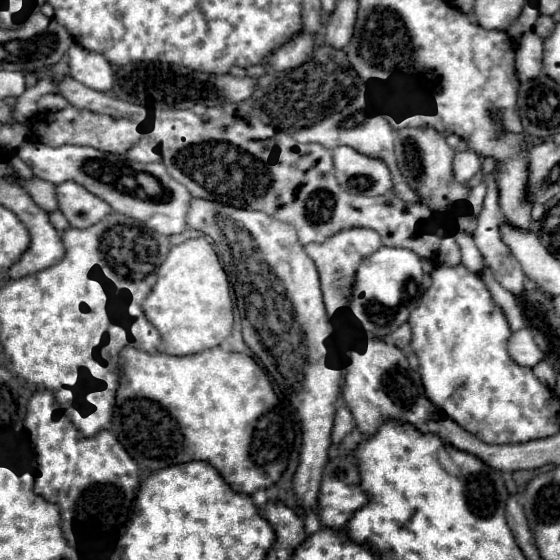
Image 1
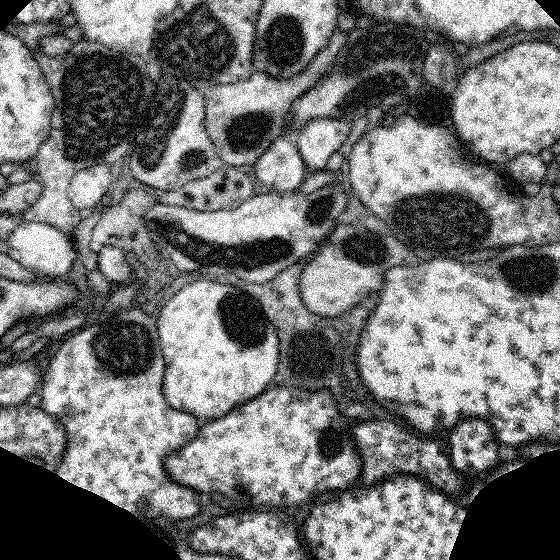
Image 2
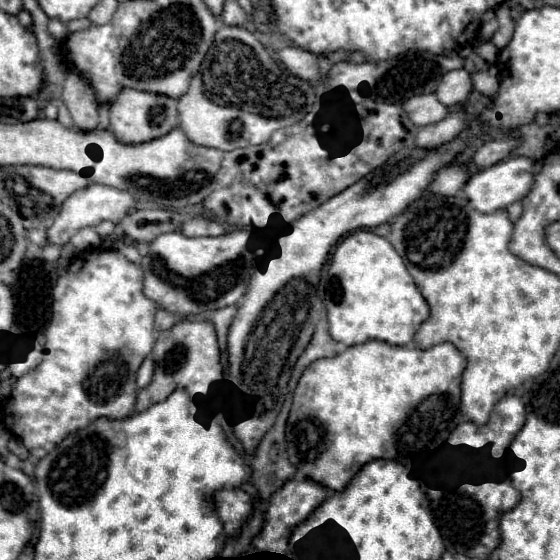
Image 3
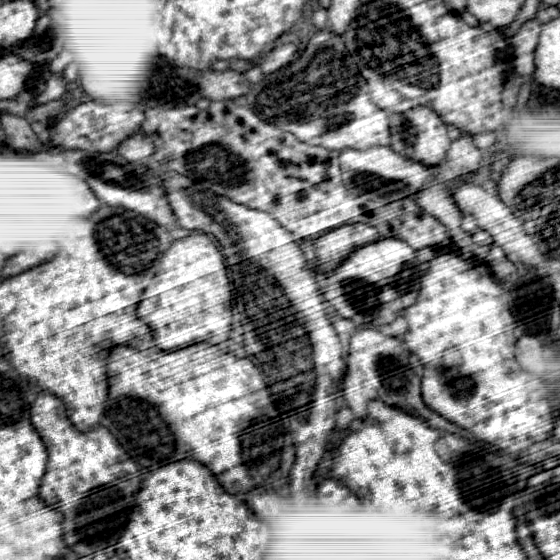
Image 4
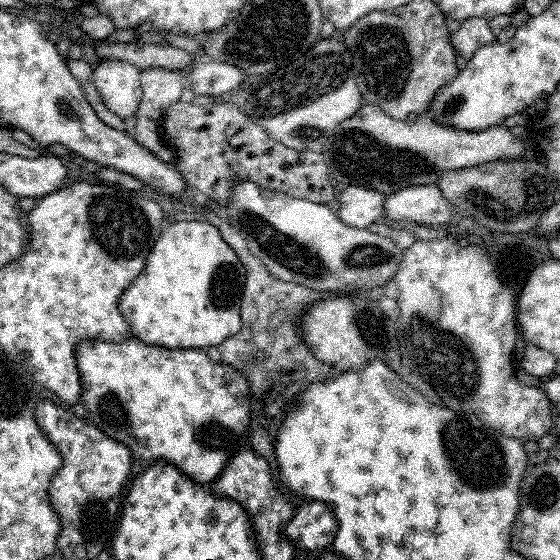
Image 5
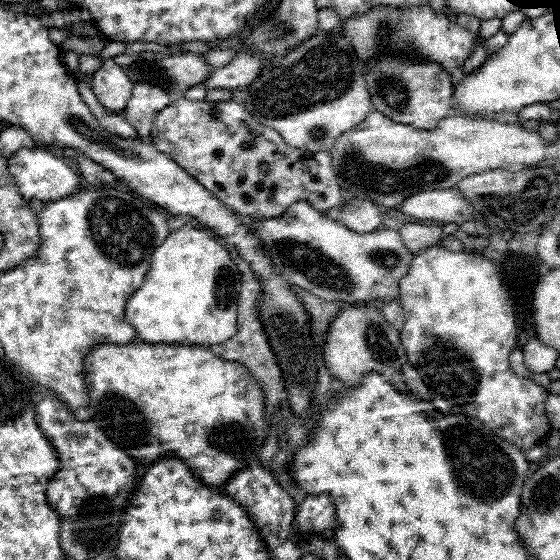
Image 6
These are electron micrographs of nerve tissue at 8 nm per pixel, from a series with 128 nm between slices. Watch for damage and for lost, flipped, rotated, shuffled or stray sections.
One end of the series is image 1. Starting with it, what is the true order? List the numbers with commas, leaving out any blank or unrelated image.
1, 4, 3, 6, 5, 2

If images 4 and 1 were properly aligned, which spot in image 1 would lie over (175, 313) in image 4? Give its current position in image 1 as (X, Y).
(175, 313)

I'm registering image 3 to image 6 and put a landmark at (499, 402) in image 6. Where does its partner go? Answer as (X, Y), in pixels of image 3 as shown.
(60, 402)

